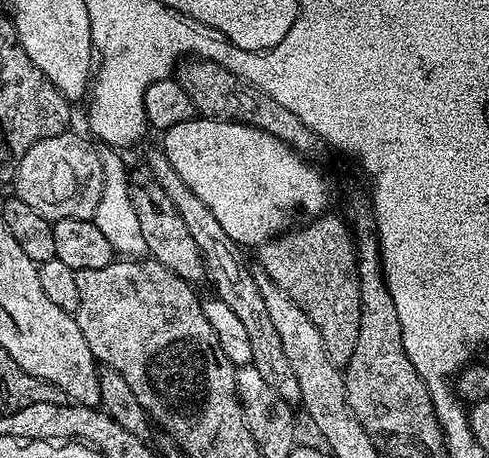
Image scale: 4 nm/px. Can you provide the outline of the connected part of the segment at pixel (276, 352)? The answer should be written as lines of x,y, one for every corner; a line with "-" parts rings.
155,147
147,153
147,165
151,178
173,199
173,207
181,211
181,219
185,223
185,228
189,230
189,235
197,243
197,247
203,256
203,265
207,269
206,278
211,281
214,296
224,301
231,310
241,319
241,324
245,327
245,332
249,334
249,347
253,351
252,367
261,371
265,378
265,383
281,395
291,406
298,406
301,402
301,386
297,383
297,375
293,375
293,367
285,355
285,347
281,347
281,335
277,335
277,327
273,327
273,319
269,319
269,307
265,307
265,299
261,297
261,291
257,289
255,273
247,270
247,265
243,262
244,250
236,245
229,235
221,228
221,223
217,223
217,218
189,187
181,180
181,175
173,171
169,159
163,154
162,148

